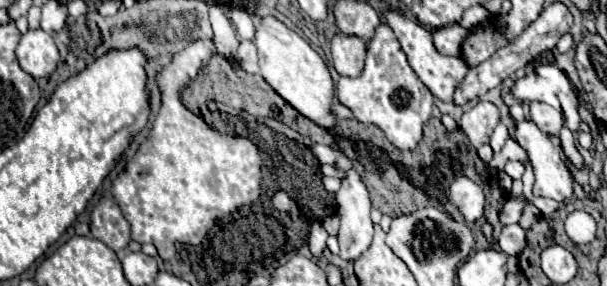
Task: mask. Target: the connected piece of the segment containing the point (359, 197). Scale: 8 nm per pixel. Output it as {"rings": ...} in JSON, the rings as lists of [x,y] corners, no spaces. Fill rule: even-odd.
{"rings":[[[339,153],[339,169],[349,175],[347,179],[341,181],[343,185],[337,191],[337,205],[339,205],[339,213],[337,215],[339,215],[339,221],[341,221],[341,229],[339,229],[339,235],[337,235],[339,245],[341,245],[339,257],[345,259],[345,261],[355,261],[371,247],[371,241],[373,241],[373,223],[369,219],[371,199],[369,199],[369,193],[367,193],[363,181],[355,173],[351,161],[347,161],[347,157],[343,157],[343,153]]]}

